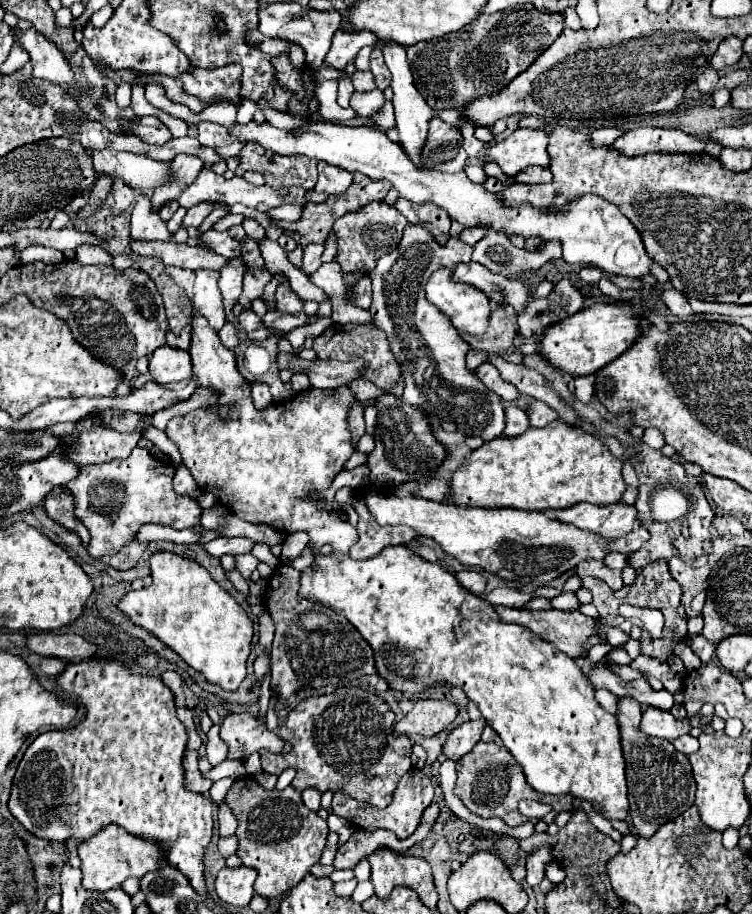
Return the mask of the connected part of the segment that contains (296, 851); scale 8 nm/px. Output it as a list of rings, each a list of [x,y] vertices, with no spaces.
[[[244,776],[228,790],[226,804],[238,820],[238,856],[244,866],[258,872],[254,882],[256,894],[264,898],[284,896],[320,860],[328,838],[328,824],[304,806],[302,794],[292,786],[268,792],[254,778]]]

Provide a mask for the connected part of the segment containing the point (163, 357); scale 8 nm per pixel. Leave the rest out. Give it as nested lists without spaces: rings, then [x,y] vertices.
[[[168,344],[160,346],[150,358],[150,376],[158,384],[182,382],[192,378],[190,354],[186,350],[172,348]]]

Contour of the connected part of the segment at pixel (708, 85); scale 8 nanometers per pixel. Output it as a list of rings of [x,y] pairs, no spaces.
[[[708,66],[700,76],[698,76],[698,80],[696,80],[696,86],[698,86],[698,90],[700,92],[712,92],[714,88],[716,88],[716,84],[718,84],[718,70],[716,68],[712,68],[712,66]]]

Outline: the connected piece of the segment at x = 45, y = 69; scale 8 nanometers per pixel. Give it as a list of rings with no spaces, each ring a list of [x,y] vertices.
[[[34,28],[26,30],[20,40],[30,54],[30,62],[34,66],[34,78],[42,78],[68,88],[74,86],[74,72],[68,66],[62,50],[58,50]]]

